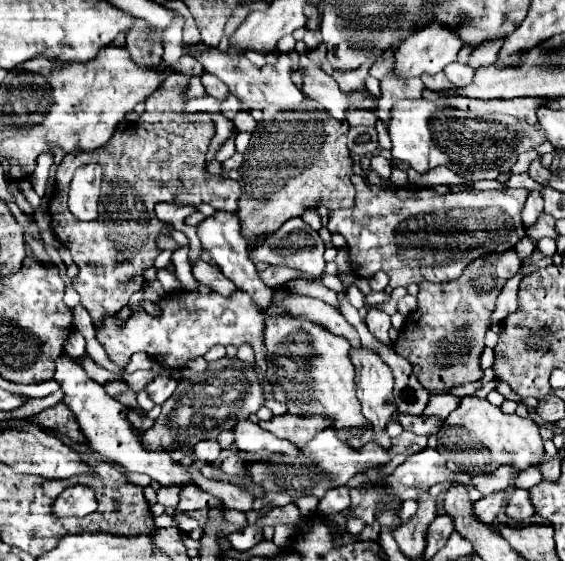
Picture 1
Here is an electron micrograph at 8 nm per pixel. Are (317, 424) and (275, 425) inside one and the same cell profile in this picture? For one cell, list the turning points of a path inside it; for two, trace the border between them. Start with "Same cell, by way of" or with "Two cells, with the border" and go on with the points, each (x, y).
Same cell, by way of (296, 420)

